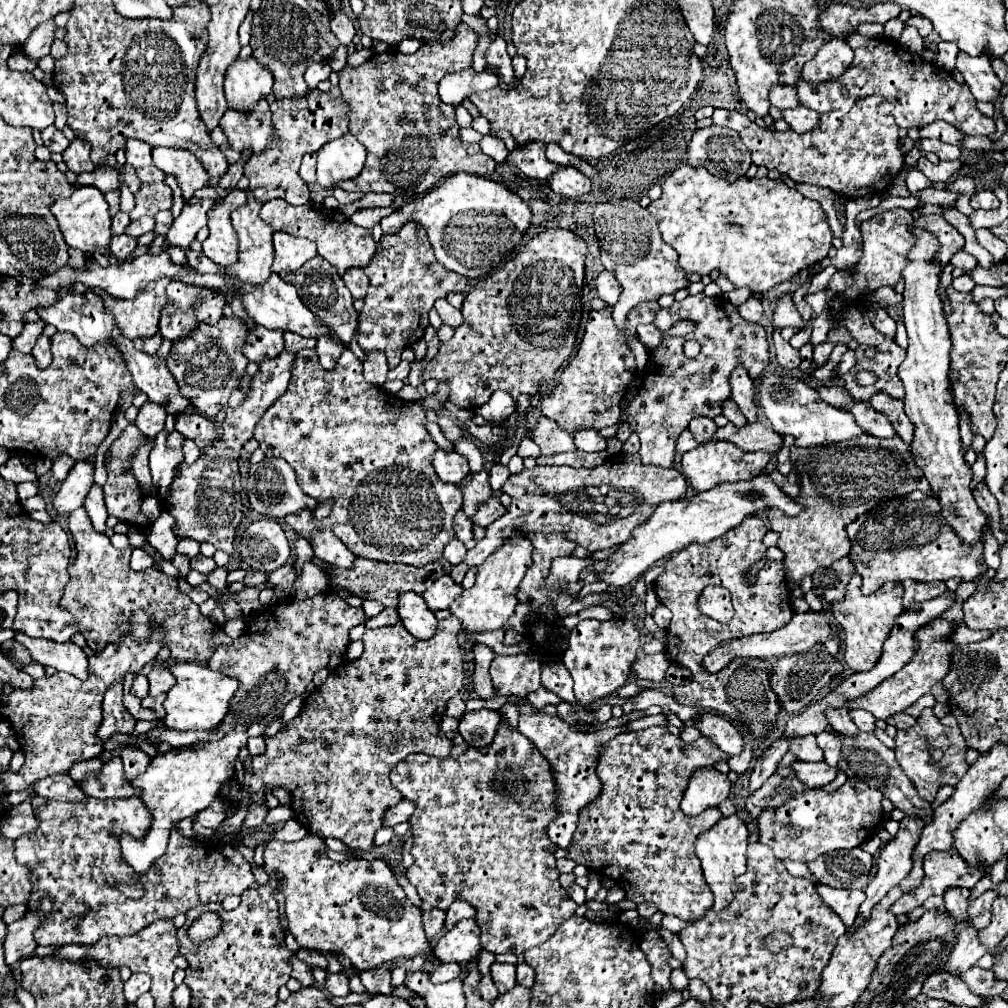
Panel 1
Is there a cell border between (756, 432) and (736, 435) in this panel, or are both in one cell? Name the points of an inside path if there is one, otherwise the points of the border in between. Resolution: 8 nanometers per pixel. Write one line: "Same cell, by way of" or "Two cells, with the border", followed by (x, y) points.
Same cell, by way of (746, 438)

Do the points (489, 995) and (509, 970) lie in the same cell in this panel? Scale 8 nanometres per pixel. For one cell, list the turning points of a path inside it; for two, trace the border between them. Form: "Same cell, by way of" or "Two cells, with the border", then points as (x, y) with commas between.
Two cells, with the border (490, 974), (492, 976), (492, 979), (494, 980), (494, 983), (496, 984), (496, 987), (498, 988), (499, 994)

